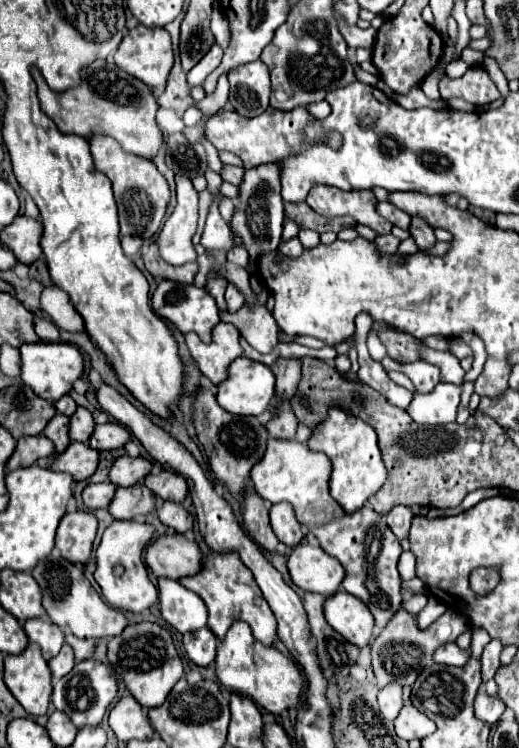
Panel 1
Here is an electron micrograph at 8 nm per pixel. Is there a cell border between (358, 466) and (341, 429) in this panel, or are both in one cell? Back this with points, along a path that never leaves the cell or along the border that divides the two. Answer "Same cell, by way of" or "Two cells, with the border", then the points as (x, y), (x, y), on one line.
Same cell, by way of (363, 442)

